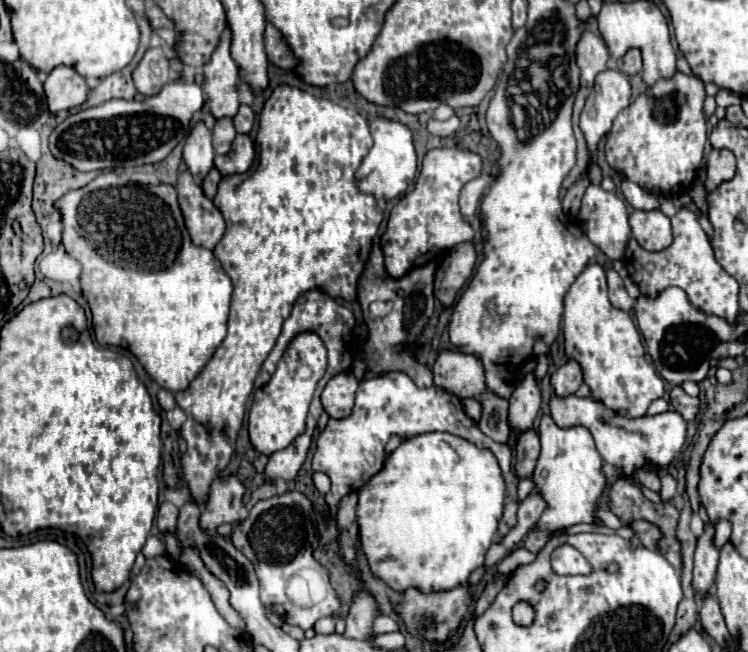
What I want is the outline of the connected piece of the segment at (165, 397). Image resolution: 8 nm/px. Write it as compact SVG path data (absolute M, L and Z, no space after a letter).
M161 389L159 391L159 393L157 394L157 399L161 408L165 411L172 410L176 407L174 395L165 389Z

